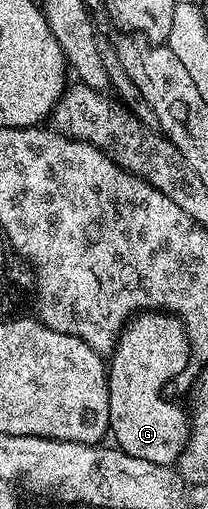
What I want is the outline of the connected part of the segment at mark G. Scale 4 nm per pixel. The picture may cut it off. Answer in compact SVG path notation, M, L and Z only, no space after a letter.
M147 310L129 318L108 361L110 391L109 432L124 453L152 463L175 464L188 439L190 419L172 400L162 397L164 385L178 376L192 359L185 327L175 314Z

